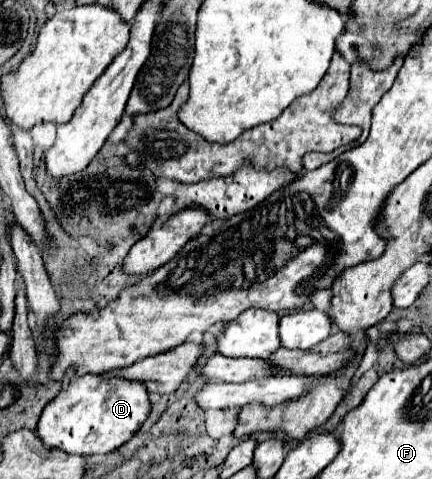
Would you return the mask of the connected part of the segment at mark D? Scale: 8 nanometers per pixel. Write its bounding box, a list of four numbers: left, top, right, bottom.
[36,375,150,455]

